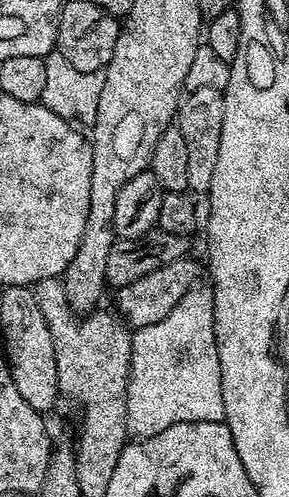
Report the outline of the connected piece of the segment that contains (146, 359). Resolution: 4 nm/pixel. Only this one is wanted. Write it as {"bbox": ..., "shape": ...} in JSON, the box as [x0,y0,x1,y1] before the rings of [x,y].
{"bbox":[127,288,225,438],"shape":[[[199,288],[187,291],[183,299],[175,305],[173,310],[155,324],[140,326],[131,336],[131,374],[127,378],[127,429],[139,438],[151,438],[157,432],[169,428],[173,424],[182,422],[222,422],[225,419],[225,400],[221,392],[221,360],[217,356],[217,340],[215,339],[215,317],[211,307],[211,294],[202,294]]]}

